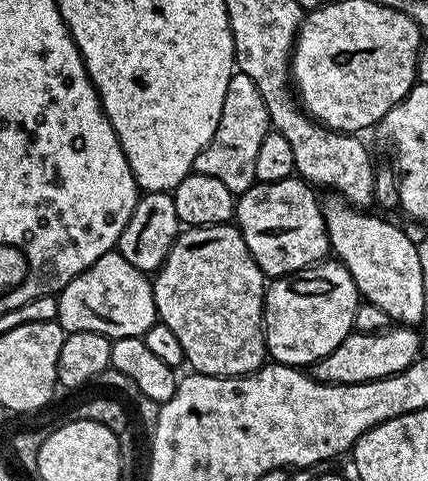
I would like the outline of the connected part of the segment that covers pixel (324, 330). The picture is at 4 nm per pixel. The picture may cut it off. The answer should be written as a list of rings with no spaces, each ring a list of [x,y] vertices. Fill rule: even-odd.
[[[324,259],[316,265],[309,266],[308,269],[290,273],[288,277],[274,278],[266,286],[263,299],[263,327],[270,360],[296,367],[314,365],[316,361],[329,355],[333,347],[337,347],[353,332],[354,315],[360,304],[359,289],[353,283],[347,268],[337,259]]]

